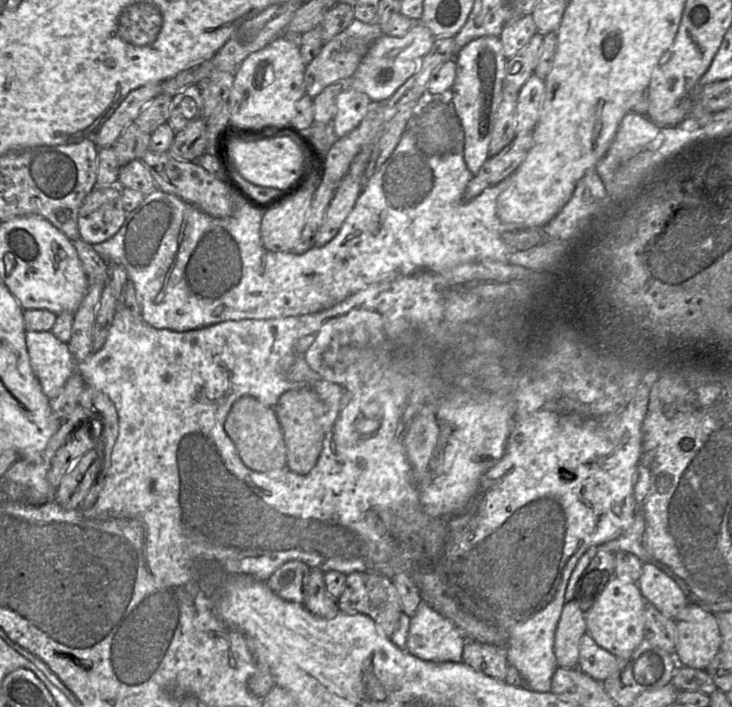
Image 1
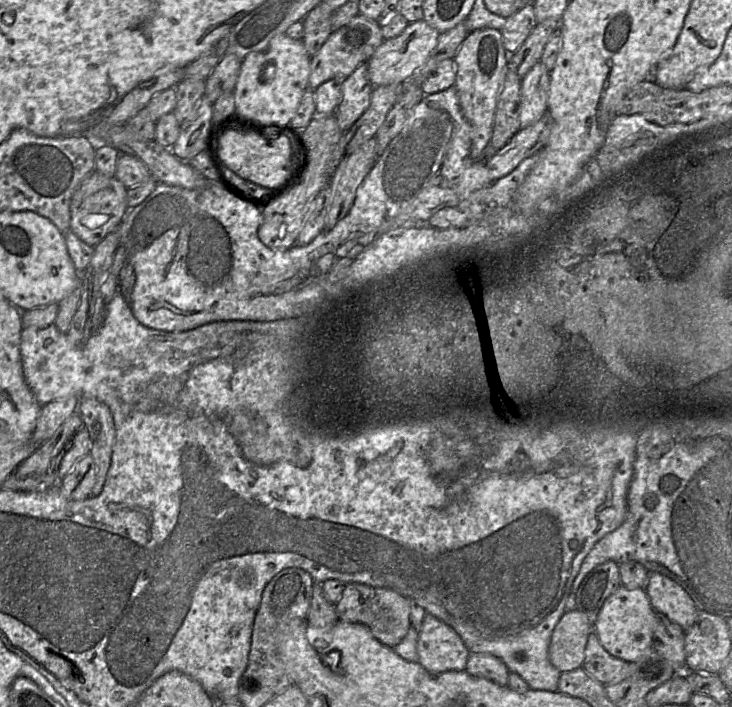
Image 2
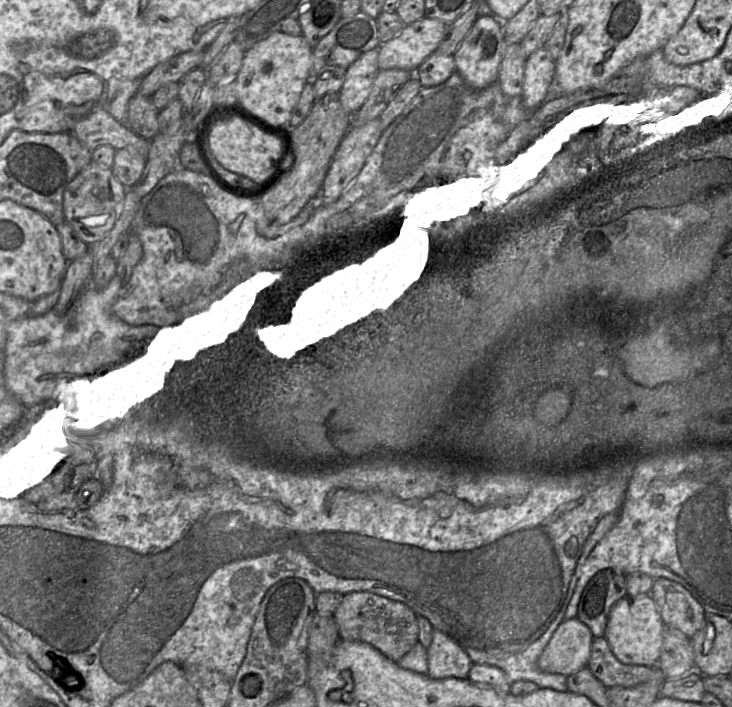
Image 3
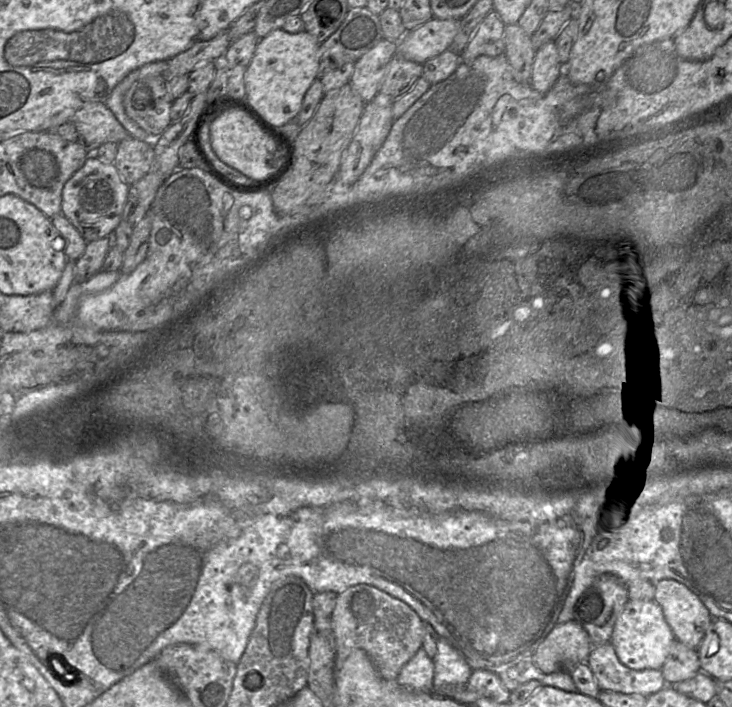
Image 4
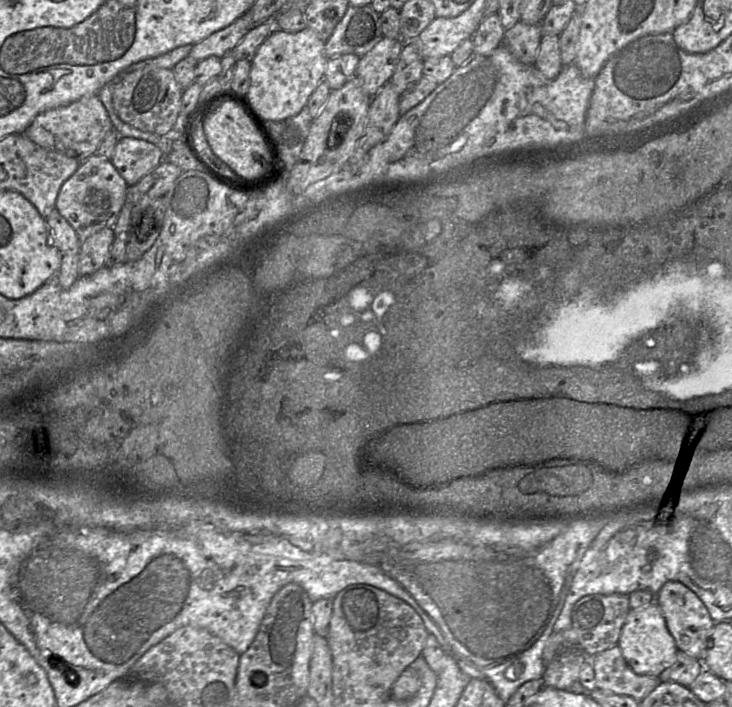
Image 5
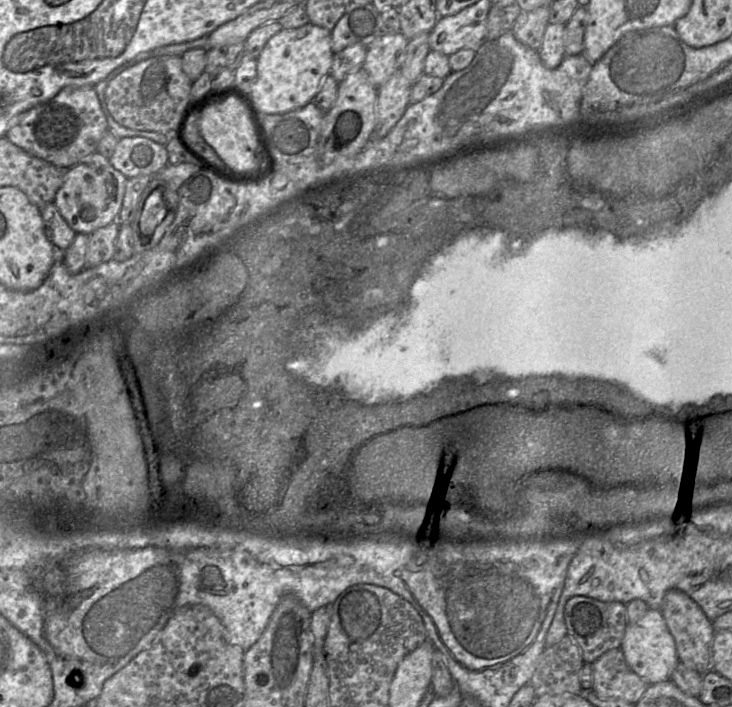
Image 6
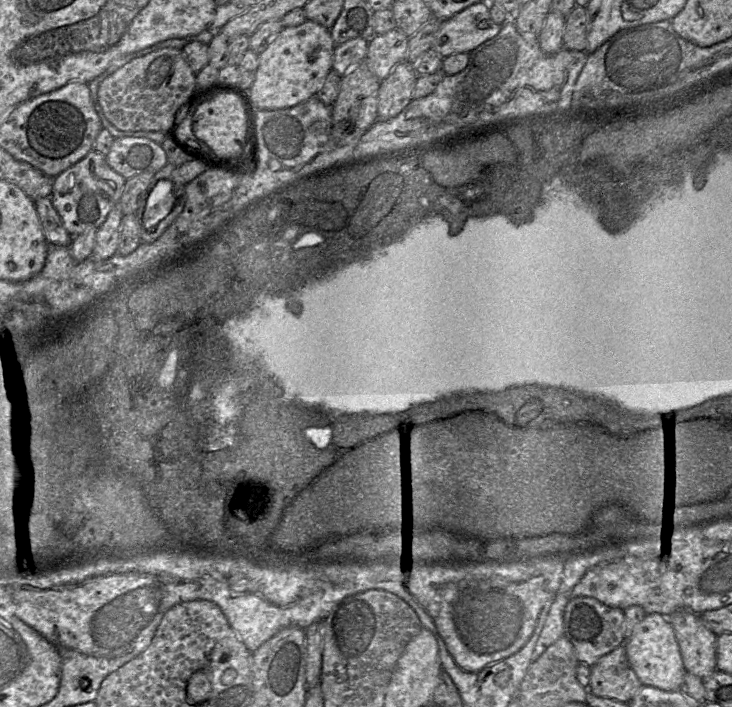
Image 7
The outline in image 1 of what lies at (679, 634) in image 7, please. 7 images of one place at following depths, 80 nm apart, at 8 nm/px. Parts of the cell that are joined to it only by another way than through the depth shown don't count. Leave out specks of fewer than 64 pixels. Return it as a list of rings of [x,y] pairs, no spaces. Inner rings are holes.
[[[652,564],[642,565],[641,575],[636,583],[646,602],[672,620],[689,604],[673,578]]]

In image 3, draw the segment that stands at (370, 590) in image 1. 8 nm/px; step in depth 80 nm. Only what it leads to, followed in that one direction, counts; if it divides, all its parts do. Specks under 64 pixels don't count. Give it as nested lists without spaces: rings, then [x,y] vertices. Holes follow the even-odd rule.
[[[368,591],[342,594],[333,617],[340,640],[368,643],[393,661],[402,658],[418,642],[415,613],[401,602]]]

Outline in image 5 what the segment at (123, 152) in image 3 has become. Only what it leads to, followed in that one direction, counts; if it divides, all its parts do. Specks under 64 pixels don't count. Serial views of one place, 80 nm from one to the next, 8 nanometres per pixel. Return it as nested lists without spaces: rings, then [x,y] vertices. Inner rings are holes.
[[[120,137],[111,162],[128,186],[133,186],[165,159],[160,148],[153,143],[132,137]]]

